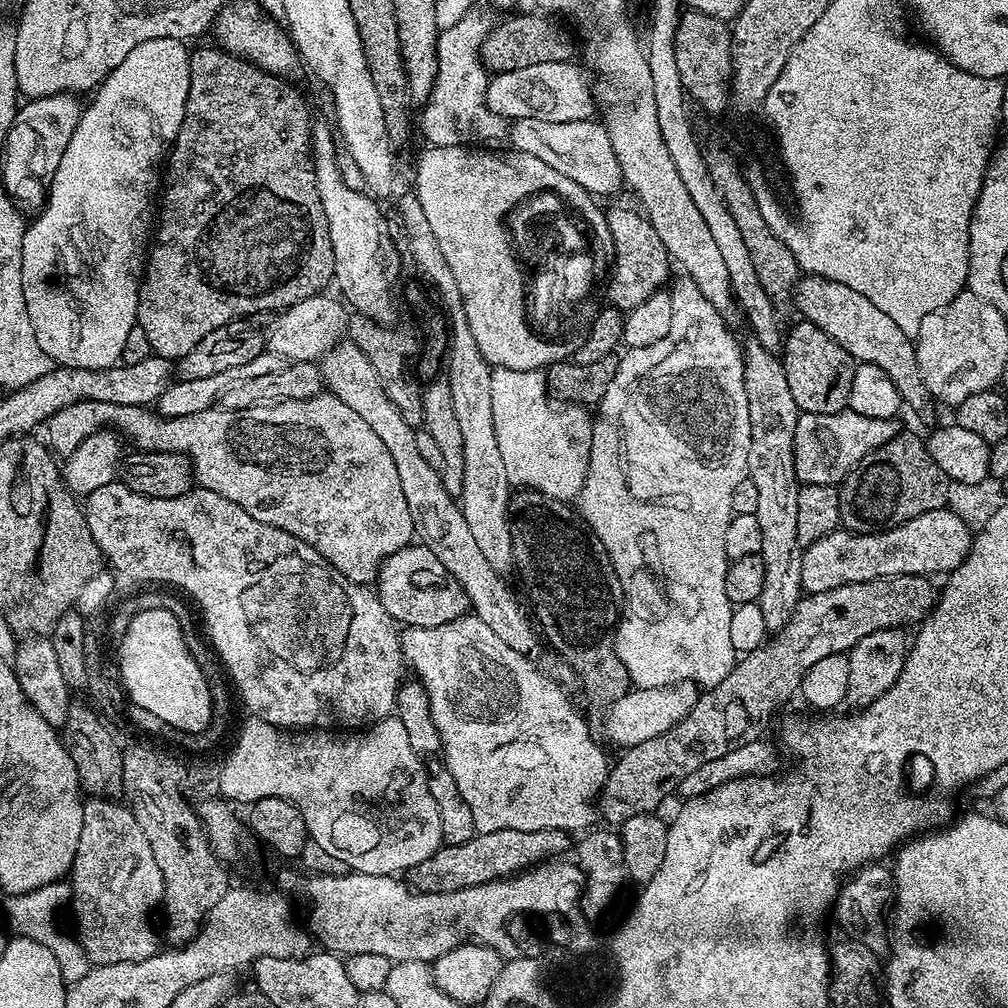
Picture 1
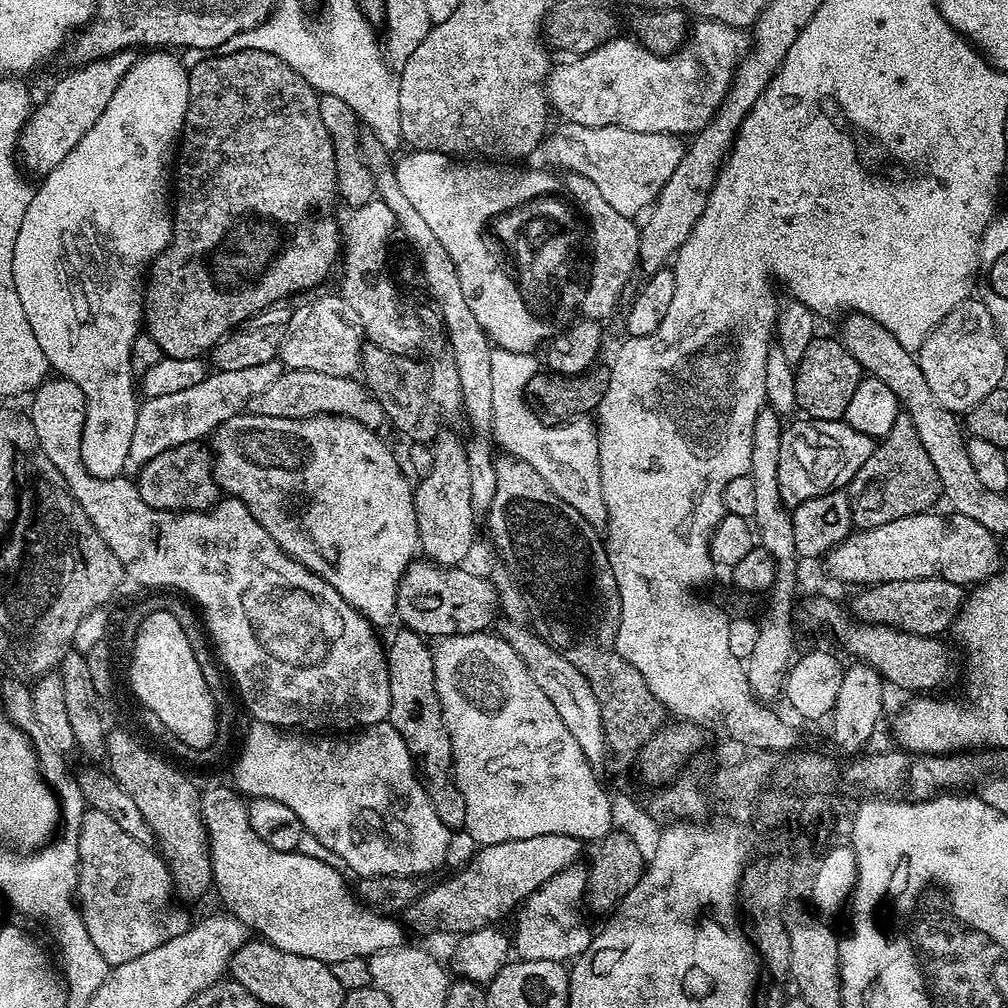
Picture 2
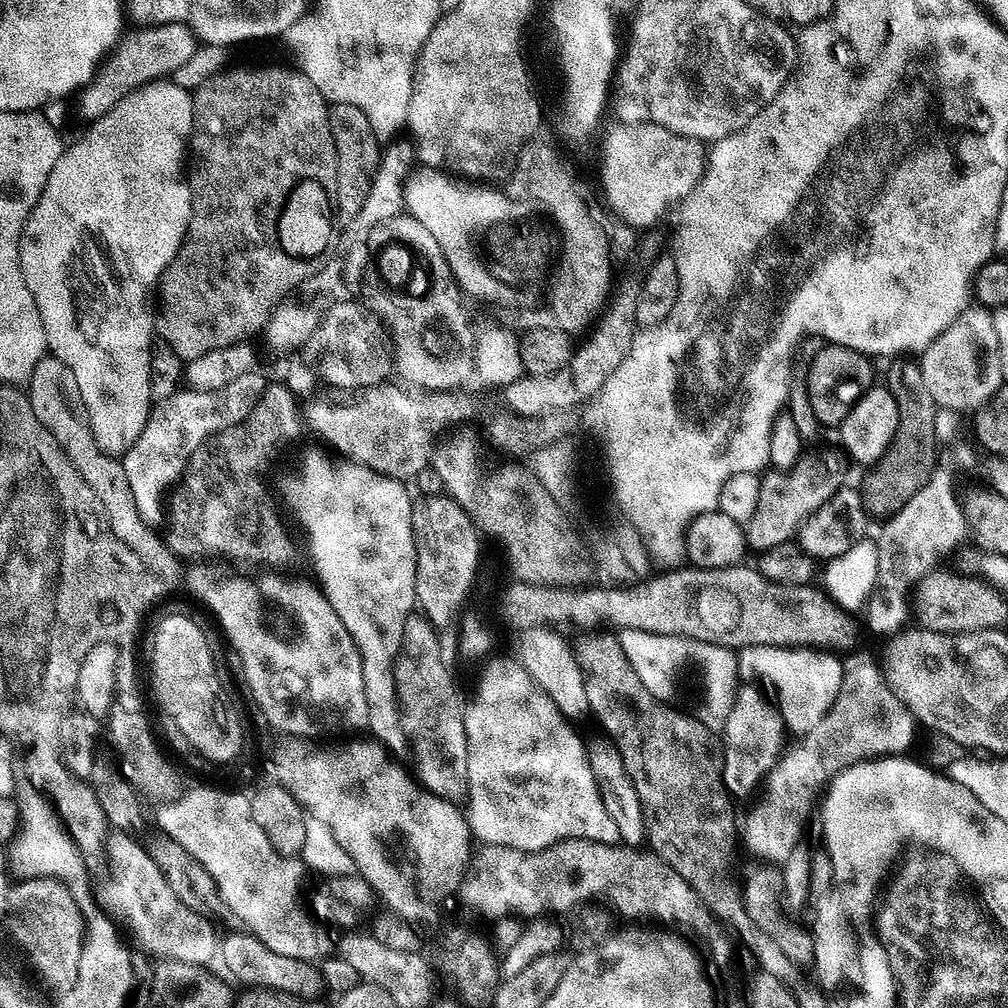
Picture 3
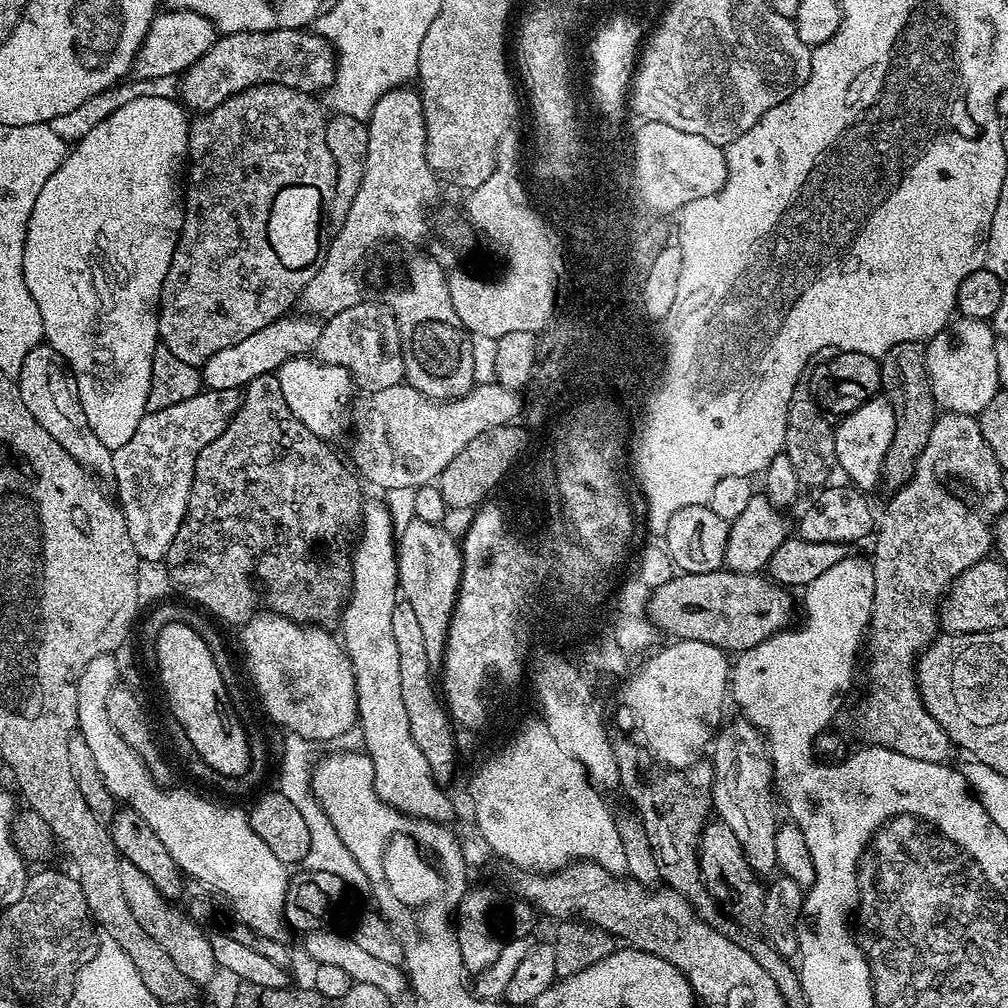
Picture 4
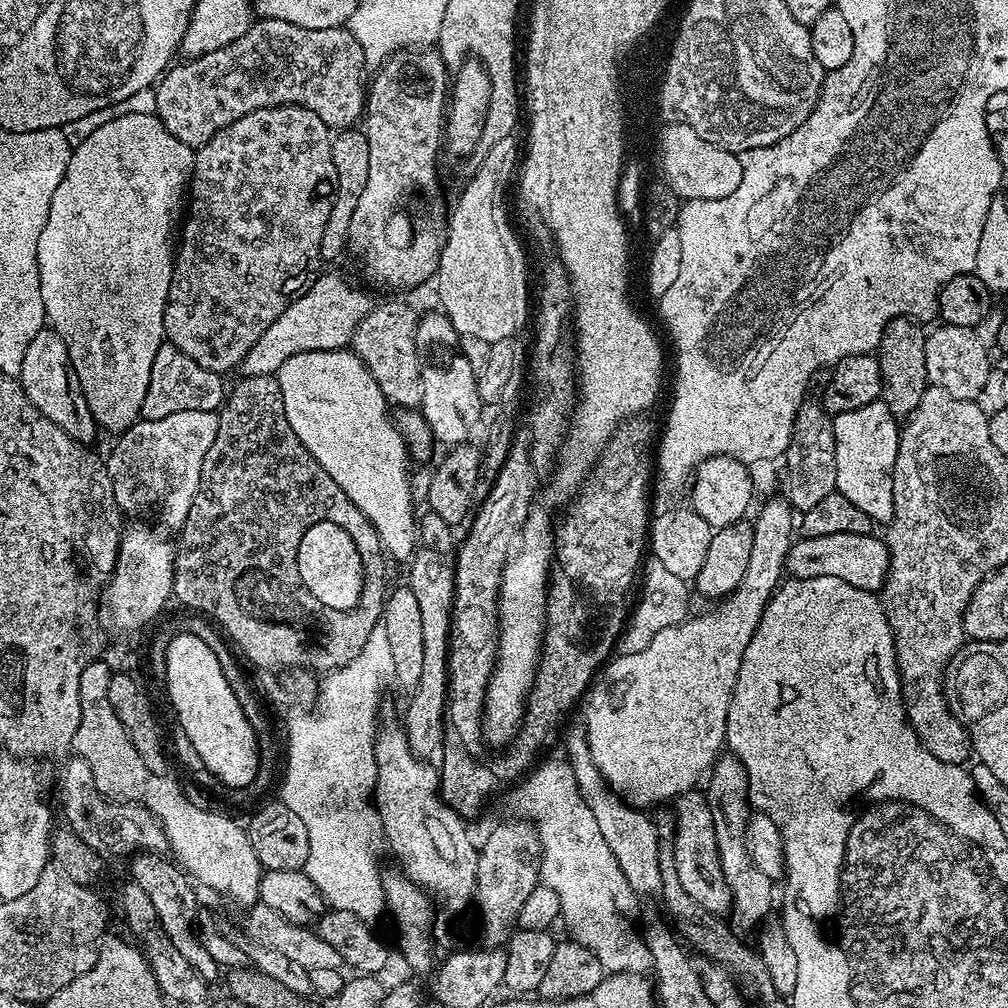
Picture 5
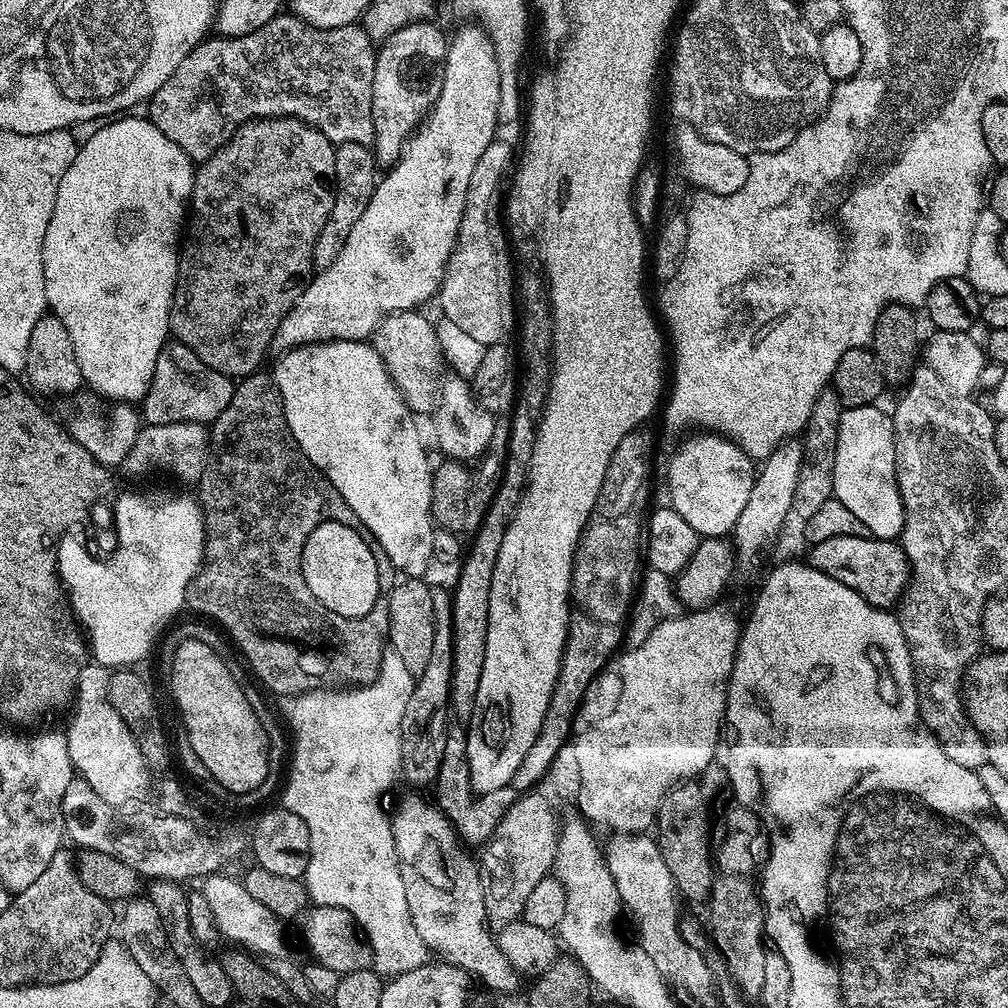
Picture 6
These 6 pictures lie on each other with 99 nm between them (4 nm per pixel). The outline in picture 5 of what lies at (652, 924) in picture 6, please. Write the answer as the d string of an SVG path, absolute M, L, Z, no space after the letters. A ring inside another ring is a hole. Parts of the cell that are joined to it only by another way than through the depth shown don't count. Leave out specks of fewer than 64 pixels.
M583 727L576 728L569 734L566 760L567 763L572 765L576 785L586 802L586 806L590 806L590 810L594 810L594 819L598 822L598 830L602 830L602 838L606 838L606 846L610 846L610 854L614 854L614 858L618 858L618 866L622 866L622 874L626 878L626 882L631 886L637 897L644 898L644 896L652 895L655 897L662 886L662 874L660 873L660 849L662 845L660 835L656 832L653 817L632 807L631 804L625 804L613 792L612 787L604 781L604 776L598 770L598 766L594 766L594 758L590 758L590 746Z

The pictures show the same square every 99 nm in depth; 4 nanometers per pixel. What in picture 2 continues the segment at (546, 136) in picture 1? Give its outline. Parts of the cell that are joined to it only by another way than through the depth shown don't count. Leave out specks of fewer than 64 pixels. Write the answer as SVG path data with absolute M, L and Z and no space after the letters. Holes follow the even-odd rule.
M565 123L556 133L549 135L543 141L542 152L548 155L548 160L557 169L564 168L565 173L573 172L582 178L590 178L602 198L618 210L618 214L635 217L636 212L643 213L662 191L664 183L670 178L678 164L682 162L685 152L685 141L671 132L631 132L618 126L578 126L577 124Z

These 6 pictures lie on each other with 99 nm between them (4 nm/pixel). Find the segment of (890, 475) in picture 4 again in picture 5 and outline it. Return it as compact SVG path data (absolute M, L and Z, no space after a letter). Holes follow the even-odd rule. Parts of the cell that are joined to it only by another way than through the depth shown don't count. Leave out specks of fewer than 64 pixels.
M907 316L894 318L884 328L878 349L880 373L882 374L882 390L880 391L884 405L897 418L907 417L922 402L922 394L930 386L926 374L926 342L925 329L920 329L915 319Z

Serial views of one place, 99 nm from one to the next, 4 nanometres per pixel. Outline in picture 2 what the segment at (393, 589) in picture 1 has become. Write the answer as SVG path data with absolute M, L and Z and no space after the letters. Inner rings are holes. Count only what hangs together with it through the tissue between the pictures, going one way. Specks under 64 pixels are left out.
M416 558L404 571L396 595L396 616L403 627L425 638L489 631L500 612L498 590L487 575L475 576L464 568L441 567L428 558Z

